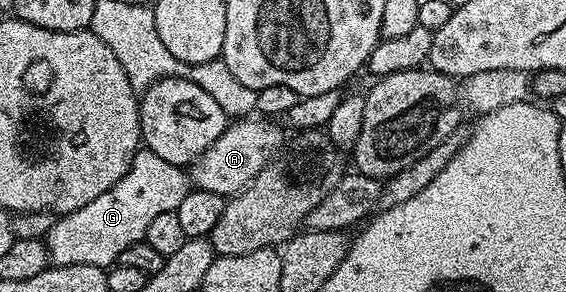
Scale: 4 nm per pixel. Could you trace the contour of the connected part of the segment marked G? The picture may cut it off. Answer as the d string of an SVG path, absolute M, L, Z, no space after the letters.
M139 148L134 154L128 172L108 192L96 196L84 208L76 208L76 212L63 214L52 224L52 232L44 239L51 263L55 266L100 266L109 268L119 261L124 248L132 248L132 244L143 241L148 226L156 220L161 212L177 210L182 200L192 189L189 175L179 166L169 164L156 156L151 150Z

